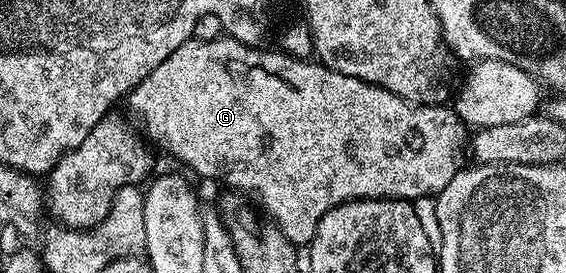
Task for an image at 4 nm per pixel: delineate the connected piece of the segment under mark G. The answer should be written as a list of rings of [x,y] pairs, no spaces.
[[[221,37],[214,41],[187,39],[154,73],[150,73],[132,88],[126,96],[126,103],[132,115],[144,126],[143,134],[149,144],[161,143],[174,158],[188,167],[193,167],[204,179],[221,179],[225,188],[239,193],[258,204],[259,210],[290,240],[293,245],[308,245],[312,242],[320,219],[328,210],[350,202],[352,199],[404,199],[413,201],[418,198],[439,195],[459,171],[466,159],[466,148],[470,143],[470,131],[458,113],[448,105],[417,105],[408,103],[402,97],[390,93],[373,83],[362,81],[358,77],[346,77],[325,67],[319,61],[296,59],[283,50],[260,51],[259,46],[239,43],[231,37]]]

